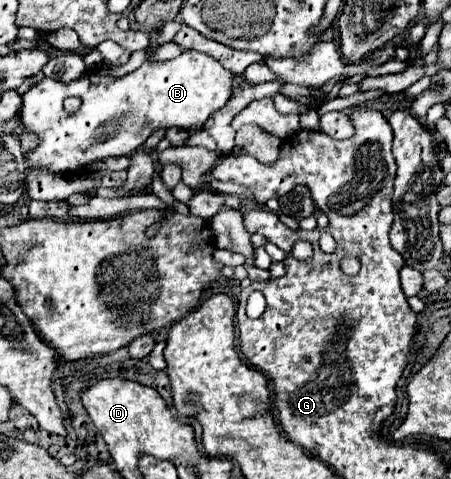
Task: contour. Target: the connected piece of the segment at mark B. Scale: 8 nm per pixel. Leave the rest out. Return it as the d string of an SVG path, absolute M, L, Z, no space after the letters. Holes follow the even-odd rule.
M184 50L180 56L162 64L146 60L136 72L116 80L112 76L100 76L94 72L88 72L84 80L76 80L74 84L58 84L56 80L44 78L24 94L22 120L32 132L38 132L38 136L42 136L42 144L28 154L28 160L32 166L50 168L62 174L74 174L94 160L104 160L110 156L130 156L158 128L202 126L210 118L210 114L224 108L230 100L234 90L232 78L234 74L222 68L220 62L214 62L210 56L192 50ZM68 96L78 96L82 100L80 110L74 114L64 112L62 102Z

